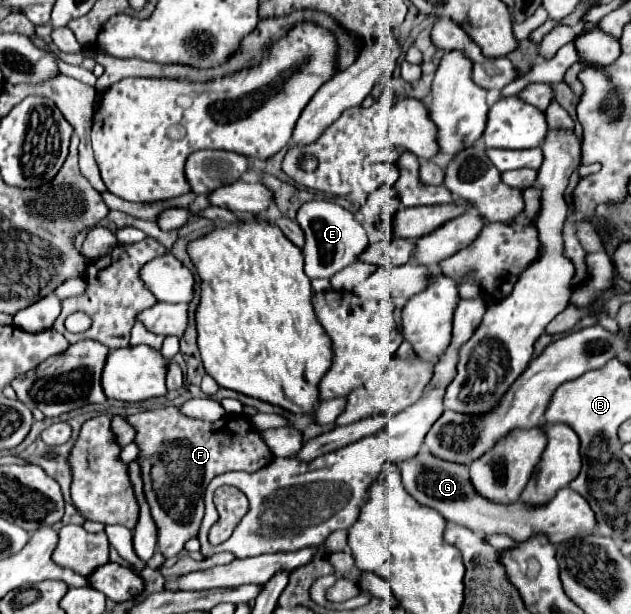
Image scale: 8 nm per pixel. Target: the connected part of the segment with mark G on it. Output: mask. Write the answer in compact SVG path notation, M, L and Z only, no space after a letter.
M423 450L415 458L403 462L399 466L399 470L401 470L401 478L403 478L403 488L421 506L433 508L445 520L463 524L463 526L467 526L479 534L483 532L485 536L497 532L497 534L507 534L513 540L527 540L529 534L543 532L549 536L551 542L559 544L559 542L573 538L573 536L593 534L593 528L595 528L595 516L593 516L593 510L589 508L587 500L583 496L579 496L575 490L571 490L569 486L561 488L549 504L535 508L535 510L529 510L525 514L525 504L521 504L521 502L513 502L509 506L487 502L485 498L481 498L473 490L473 486L469 482L467 466L443 462L435 456L431 456L427 450Z

